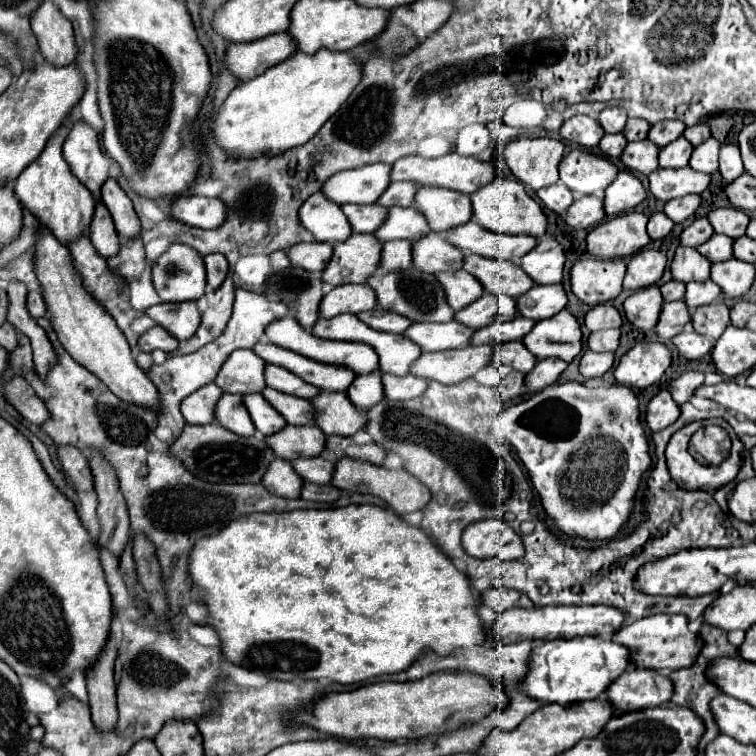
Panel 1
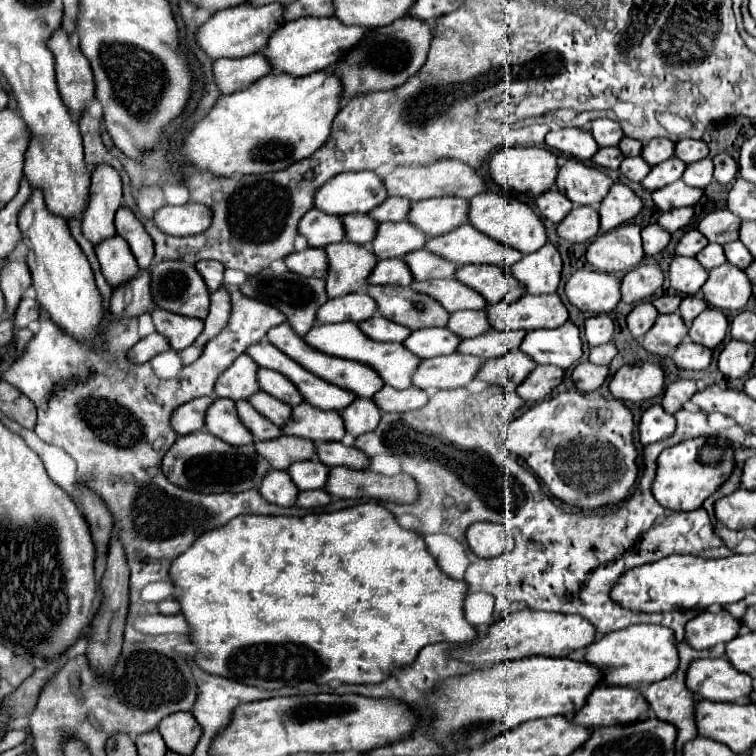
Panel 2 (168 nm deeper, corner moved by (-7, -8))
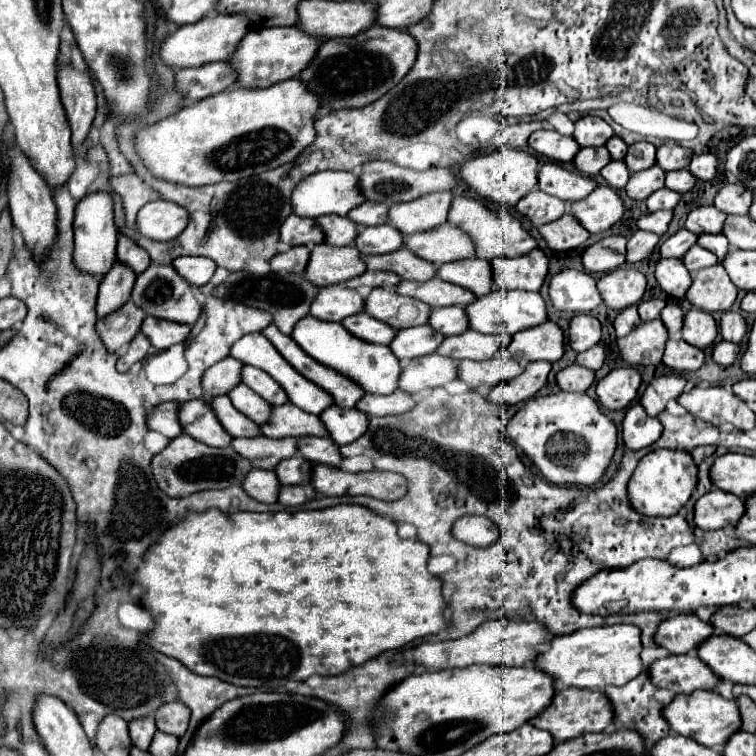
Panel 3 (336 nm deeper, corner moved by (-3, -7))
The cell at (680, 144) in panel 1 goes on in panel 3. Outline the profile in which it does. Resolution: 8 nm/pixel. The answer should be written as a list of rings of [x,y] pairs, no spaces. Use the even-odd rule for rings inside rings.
[[[650,167],[638,173],[632,173],[628,185],[626,185],[626,193],[632,199],[648,199],[654,191],[664,187],[664,177],[666,171],[660,171],[660,167]]]

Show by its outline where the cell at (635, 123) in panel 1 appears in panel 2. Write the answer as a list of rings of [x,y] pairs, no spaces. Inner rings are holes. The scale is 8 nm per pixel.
[[[622,138],[620,144],[618,144],[618,148],[622,150],[624,156],[640,156],[640,152],[642,152],[642,142],[638,142],[638,140],[634,140],[634,138]]]

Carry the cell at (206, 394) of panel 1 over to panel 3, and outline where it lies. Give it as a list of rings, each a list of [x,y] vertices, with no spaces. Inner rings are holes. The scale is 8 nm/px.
[[[162,403],[148,415],[148,427],[152,431],[158,431],[170,439],[182,433],[180,423],[176,423],[176,407],[178,403]]]

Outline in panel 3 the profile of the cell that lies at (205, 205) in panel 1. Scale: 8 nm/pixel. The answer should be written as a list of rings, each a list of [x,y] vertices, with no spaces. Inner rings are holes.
[[[158,199],[140,209],[136,225],[138,231],[148,239],[170,241],[176,239],[188,225],[188,211],[172,201]]]

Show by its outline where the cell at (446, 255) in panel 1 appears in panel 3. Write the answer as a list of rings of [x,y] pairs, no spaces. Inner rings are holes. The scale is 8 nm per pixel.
[[[406,247],[386,255],[364,257],[364,263],[368,265],[370,271],[392,271],[402,279],[410,279],[410,281],[428,281],[436,277],[436,265],[424,261]]]

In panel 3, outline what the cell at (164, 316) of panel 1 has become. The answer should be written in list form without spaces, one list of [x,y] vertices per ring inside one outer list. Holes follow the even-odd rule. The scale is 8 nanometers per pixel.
[[[146,317],[140,329],[150,343],[164,351],[176,343],[184,343],[190,335],[190,325],[182,325],[182,323],[174,323],[174,321],[162,321],[156,317]]]

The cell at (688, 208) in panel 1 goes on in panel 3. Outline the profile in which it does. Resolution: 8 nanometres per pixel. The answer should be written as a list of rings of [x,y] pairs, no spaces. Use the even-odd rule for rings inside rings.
[[[656,211],[656,213],[646,213],[638,219],[638,227],[644,231],[652,231],[658,235],[664,235],[668,231],[668,225],[674,217],[674,211]]]

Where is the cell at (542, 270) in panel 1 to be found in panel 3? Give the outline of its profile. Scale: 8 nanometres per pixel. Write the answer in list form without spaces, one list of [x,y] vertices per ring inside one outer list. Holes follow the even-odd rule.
[[[532,249],[530,253],[514,259],[498,257],[492,261],[494,281],[502,289],[522,289],[540,291],[548,275],[548,257],[542,249]]]

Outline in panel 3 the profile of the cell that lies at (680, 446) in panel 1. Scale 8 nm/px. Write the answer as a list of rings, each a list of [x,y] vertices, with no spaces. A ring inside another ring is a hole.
[[[660,449],[640,459],[628,483],[628,497],[632,507],[642,515],[670,517],[670,515],[676,515],[688,503],[696,485],[698,485],[698,465],[694,463],[692,455],[684,451]]]

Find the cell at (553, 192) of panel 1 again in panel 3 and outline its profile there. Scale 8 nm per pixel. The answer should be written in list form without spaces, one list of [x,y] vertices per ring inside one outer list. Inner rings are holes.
[[[534,189],[532,193],[528,193],[526,197],[522,197],[516,203],[516,211],[520,211],[522,215],[526,215],[536,227],[542,227],[544,223],[550,223],[558,217],[562,217],[566,213],[566,205],[564,201]]]

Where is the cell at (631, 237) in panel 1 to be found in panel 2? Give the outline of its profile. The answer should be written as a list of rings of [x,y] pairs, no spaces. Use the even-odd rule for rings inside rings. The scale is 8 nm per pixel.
[[[624,224],[620,228],[614,228],[612,232],[606,232],[598,236],[586,250],[586,260],[592,264],[596,272],[608,272],[608,274],[624,274],[636,268],[644,260],[642,250],[642,238],[640,238],[642,226],[638,224]]]

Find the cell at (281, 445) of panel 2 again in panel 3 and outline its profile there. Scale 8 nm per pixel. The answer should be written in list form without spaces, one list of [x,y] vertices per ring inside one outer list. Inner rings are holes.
[[[264,435],[254,439],[234,439],[232,447],[258,469],[274,469],[282,459],[290,459],[298,451],[298,443],[292,437],[270,439]]]

